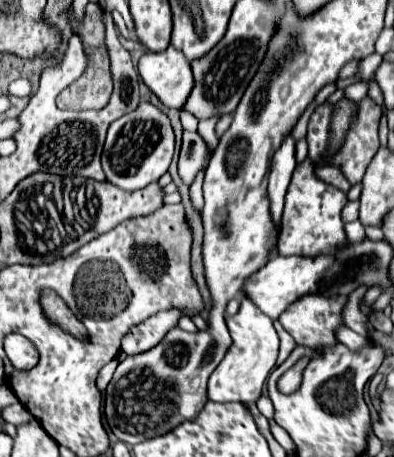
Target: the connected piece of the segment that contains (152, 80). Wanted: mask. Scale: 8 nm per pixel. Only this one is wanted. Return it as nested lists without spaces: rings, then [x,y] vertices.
[[[173,46],[165,52],[143,54],[139,60],[139,74],[167,108],[181,108],[193,88],[191,66]]]

